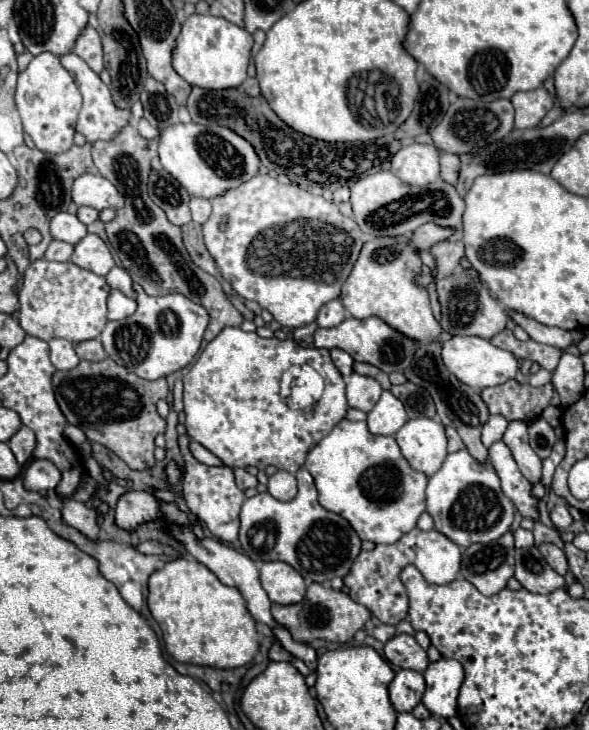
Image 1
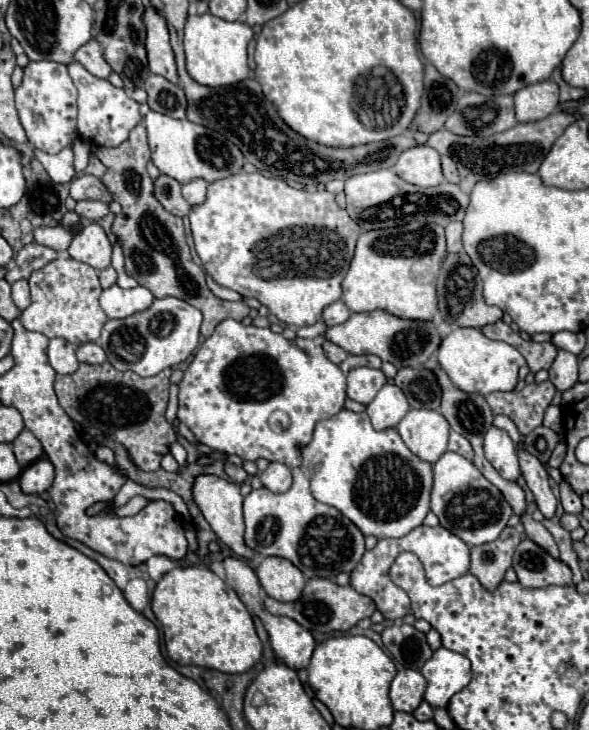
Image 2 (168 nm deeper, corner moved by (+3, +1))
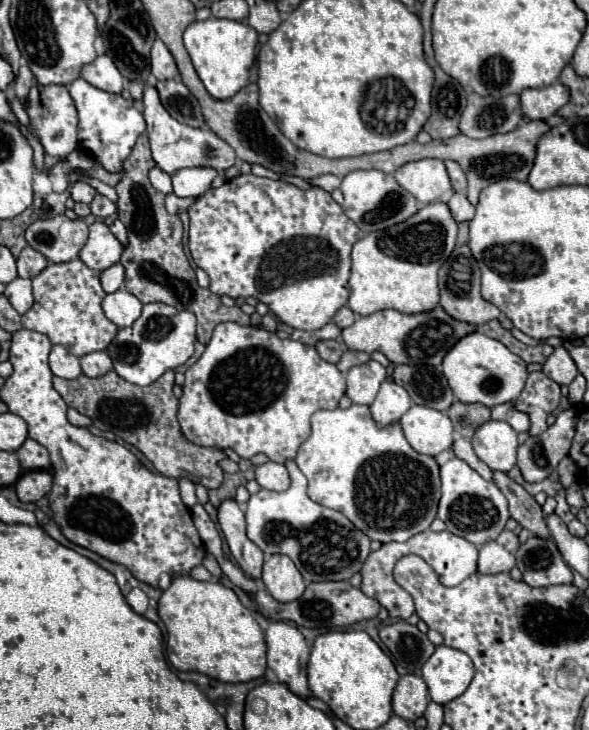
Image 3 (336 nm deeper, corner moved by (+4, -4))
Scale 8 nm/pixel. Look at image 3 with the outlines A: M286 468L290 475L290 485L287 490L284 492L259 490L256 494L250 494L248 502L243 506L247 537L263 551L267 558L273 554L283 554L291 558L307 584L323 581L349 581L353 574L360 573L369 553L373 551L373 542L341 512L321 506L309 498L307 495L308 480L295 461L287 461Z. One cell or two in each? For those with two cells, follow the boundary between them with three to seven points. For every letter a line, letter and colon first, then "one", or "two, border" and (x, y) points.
A: one

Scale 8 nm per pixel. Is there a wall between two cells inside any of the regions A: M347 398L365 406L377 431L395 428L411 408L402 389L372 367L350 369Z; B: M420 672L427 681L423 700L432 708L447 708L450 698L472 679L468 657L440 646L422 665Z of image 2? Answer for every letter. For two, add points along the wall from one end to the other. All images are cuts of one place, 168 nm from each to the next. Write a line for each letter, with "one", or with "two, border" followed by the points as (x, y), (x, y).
A: two, border (388, 380), (376, 393), (365, 406)
B: one

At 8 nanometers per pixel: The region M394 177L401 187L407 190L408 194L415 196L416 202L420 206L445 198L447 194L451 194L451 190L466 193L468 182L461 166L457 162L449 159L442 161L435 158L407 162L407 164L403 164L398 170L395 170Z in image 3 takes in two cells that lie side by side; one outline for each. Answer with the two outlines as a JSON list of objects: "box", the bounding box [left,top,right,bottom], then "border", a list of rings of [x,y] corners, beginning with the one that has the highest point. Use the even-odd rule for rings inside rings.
[{"box":[394,158,453,206],"border":[[[435,158],[407,162],[395,170],[394,177],[401,187],[407,190],[408,194],[415,196],[416,202],[420,206],[437,202],[437,200],[445,198],[447,194],[451,194],[451,190],[453,190],[444,161]]]},{"box":[444,159,468,193],"border":[[[445,159],[444,163],[454,192],[466,193],[468,180],[465,177],[461,166],[459,166],[457,162],[454,162],[454,160],[449,159]]]}]

